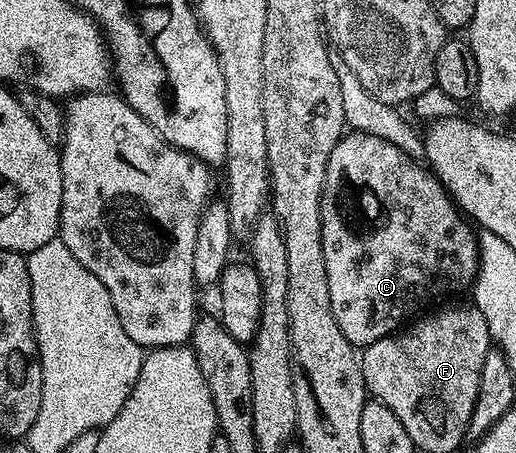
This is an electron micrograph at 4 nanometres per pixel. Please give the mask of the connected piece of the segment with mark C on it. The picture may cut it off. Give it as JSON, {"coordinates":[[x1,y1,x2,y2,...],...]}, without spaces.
{"coordinates":[[346,133,335,144,335,148,331,148,331,160,327,160,327,176,321,197,321,240,323,242,323,260,327,270,327,292,331,296,331,312,335,316,343,336,347,336,347,340,354,348,364,348,375,344,375,340,389,337,402,323,412,319,418,313,416,310,428,298,437,298,440,294,453,294,456,290,468,291,472,287,473,279,477,277,477,265,479,264,477,236,474,227,463,217,457,203,450,198,445,187,422,163,408,158,402,150,395,148,395,144,391,144,387,140,379,140,379,136,371,134]]}

